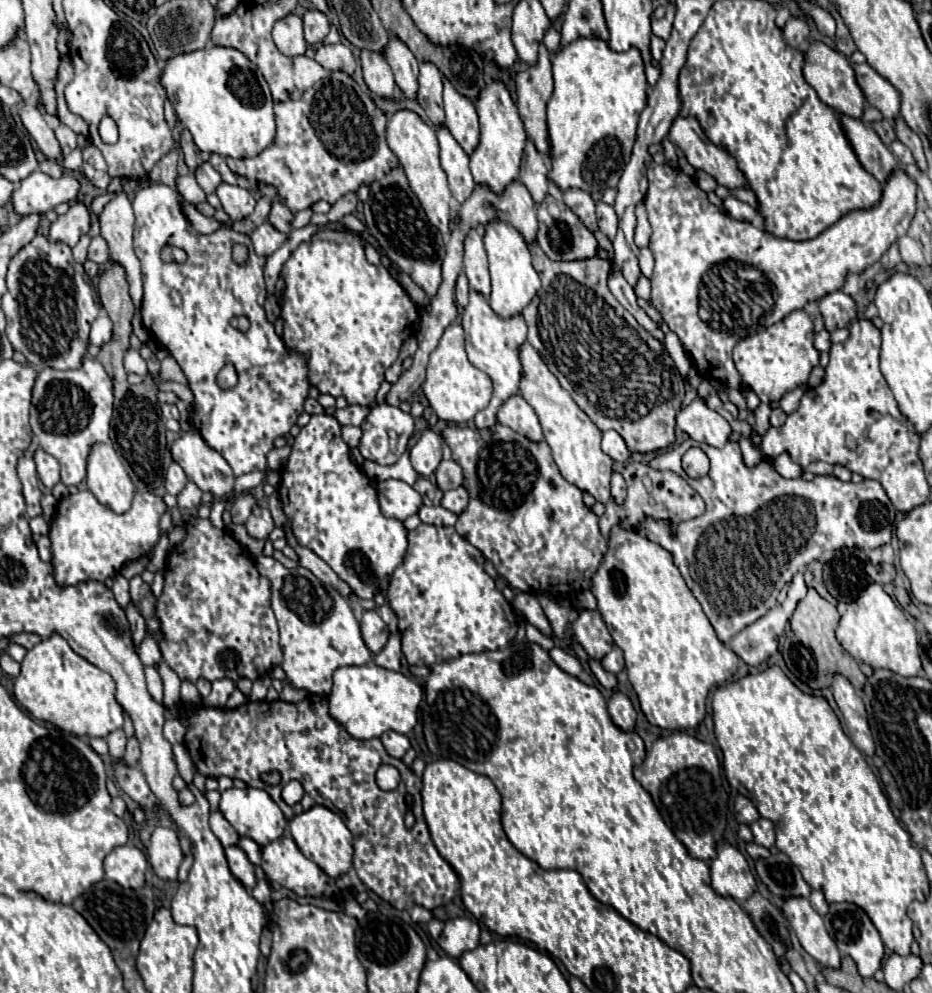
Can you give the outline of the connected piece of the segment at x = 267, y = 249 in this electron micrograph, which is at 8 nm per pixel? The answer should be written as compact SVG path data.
M265 222L253 230L251 240L257 254L273 254L287 240L287 234L275 230L269 222Z

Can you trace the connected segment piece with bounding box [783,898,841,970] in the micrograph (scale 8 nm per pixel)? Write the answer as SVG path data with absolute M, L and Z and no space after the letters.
M791 898L785 902L783 912L809 956L813 956L825 968L841 968L841 954L825 930L823 918L811 908L809 900Z

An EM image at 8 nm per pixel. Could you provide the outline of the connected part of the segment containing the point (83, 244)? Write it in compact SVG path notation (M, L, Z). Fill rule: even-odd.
M83 236L83 238L77 242L77 246L73 248L73 258L75 258L75 262L83 264L83 262L87 260L87 248L89 248L89 242L91 242L89 236Z

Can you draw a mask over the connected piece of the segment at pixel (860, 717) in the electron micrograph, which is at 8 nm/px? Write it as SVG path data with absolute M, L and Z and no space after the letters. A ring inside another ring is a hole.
M835 674L831 690L833 690L835 702L843 714L851 742L861 750L861 754L873 756L875 754L875 742L873 742L873 734L869 730L867 712L865 712L865 704L861 700L861 696L855 692L851 682L839 674Z

